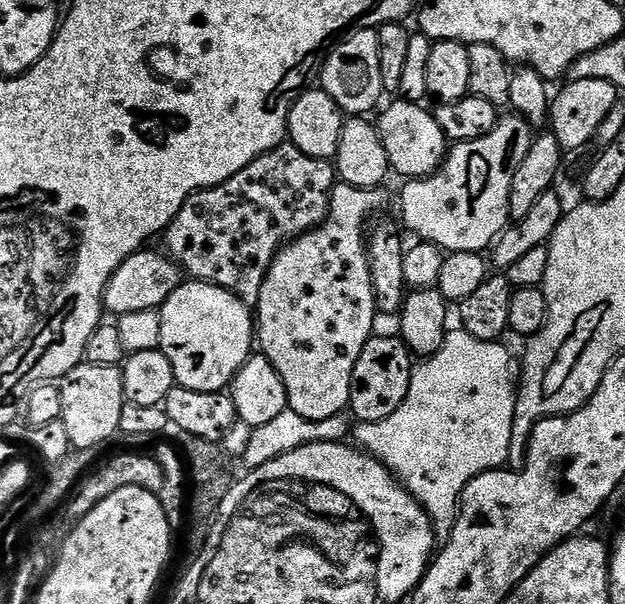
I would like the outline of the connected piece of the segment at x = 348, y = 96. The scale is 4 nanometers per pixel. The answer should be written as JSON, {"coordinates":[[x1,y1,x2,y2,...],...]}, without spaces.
{"coordinates":[[358,29,349,32,325,56,322,68,318,73,319,84,330,95,330,99,338,103,338,107,344,110,345,114,368,115,376,104,377,106,381,104,380,96,385,96,386,90,382,83,382,62,378,56,379,46,380,35,376,29]]}

